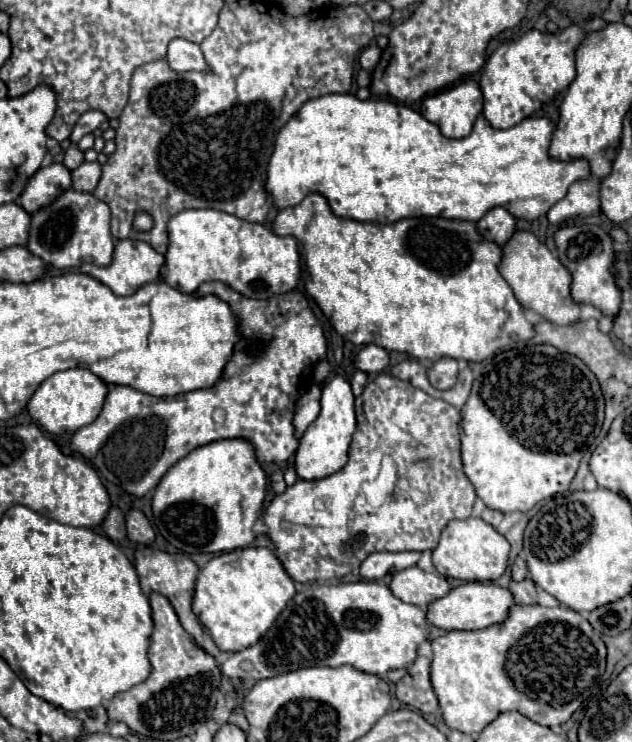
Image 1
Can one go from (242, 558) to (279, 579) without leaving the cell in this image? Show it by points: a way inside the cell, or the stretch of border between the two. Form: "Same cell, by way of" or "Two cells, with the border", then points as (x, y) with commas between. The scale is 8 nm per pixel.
Same cell, by way of (253, 573)

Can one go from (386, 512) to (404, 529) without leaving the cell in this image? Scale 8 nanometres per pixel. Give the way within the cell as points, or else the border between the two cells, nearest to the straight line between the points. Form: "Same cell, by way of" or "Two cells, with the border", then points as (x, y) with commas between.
Same cell, by way of (402, 513), (406, 523)

